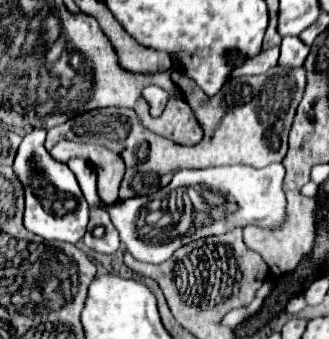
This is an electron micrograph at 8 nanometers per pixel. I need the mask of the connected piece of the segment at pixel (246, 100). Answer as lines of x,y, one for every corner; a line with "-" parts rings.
276,65
262,75
230,77
226,81
226,85
214,97
208,97
194,83
194,79
186,77
184,73
178,75
178,85
186,93
185,101
192,107
202,129
206,131
202,143
198,143
198,145
192,145
192,147
178,145
178,143
172,143
170,139
164,139
162,135
156,135
156,133
144,129
140,125
140,119
136,117
134,109
94,109
94,111
76,115
58,127
52,127
46,137
46,149
52,149
62,139
76,141
76,143
88,143
88,139
90,139
90,141
100,143
100,145
108,147
110,151
116,151
118,155
122,155
122,159
126,161
126,175
124,175
124,181
120,187
122,201
130,199
130,197
138,197
138,195
156,193
158,189
166,187
172,181
172,175
178,169
204,169
204,167
212,167
212,165
232,165
232,163
248,163
250,167
266,167
272,163
280,163
286,157
288,133
292,127
292,119
296,115
296,109
302,101
304,89
306,89
304,65
300,65
296,69

